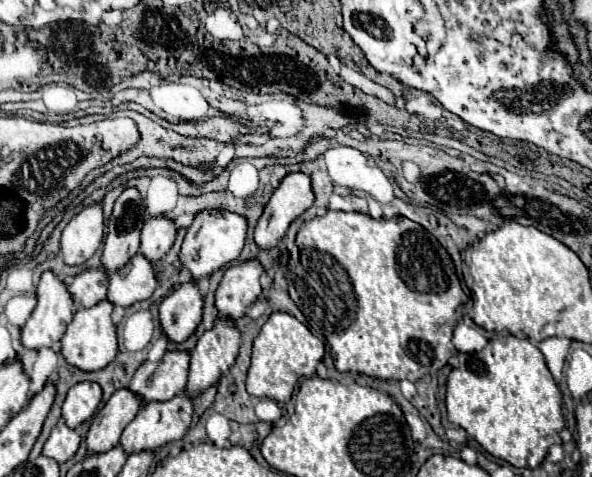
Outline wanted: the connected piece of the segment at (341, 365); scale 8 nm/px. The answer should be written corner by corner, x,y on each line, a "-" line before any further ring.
327,209
327,213
323,217
315,217
311,221
307,221
299,233
297,233
297,247
299,247
299,269
293,271
293,275
287,277
289,283
289,295
295,301
295,305
301,309
301,313
305,315
309,327
317,333
321,333
329,345
331,345
331,355
335,361
337,371
355,371
355,373
363,373
369,377
377,377
377,379
409,379
409,381
419,381
423,375
431,375
435,371
439,371
449,357
453,357
457,353
455,345
451,343
451,335
453,329
461,317
461,309
467,301
467,295
461,287
459,277
455,275
455,265
449,257
449,253
441,247
441,243
421,225
417,225
411,219
405,217
393,217
393,219
373,219
365,213
345,213
345,211
331,211

